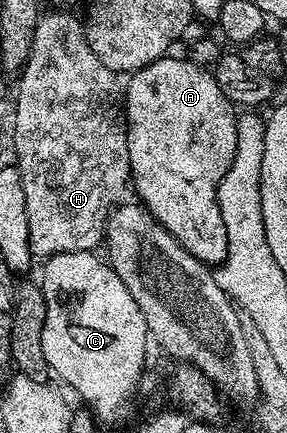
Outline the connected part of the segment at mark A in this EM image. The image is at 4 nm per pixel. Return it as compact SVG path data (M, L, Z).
M164 56L130 75L131 83L125 86L125 117L127 119L127 143L129 144L129 164L131 165L130 185L136 190L138 201L148 212L169 231L194 258L208 264L218 264L227 259L227 237L225 220L221 220L221 208L217 204L217 192L225 172L233 164L237 152L237 110L221 92L214 73L210 69L196 66L183 56Z

